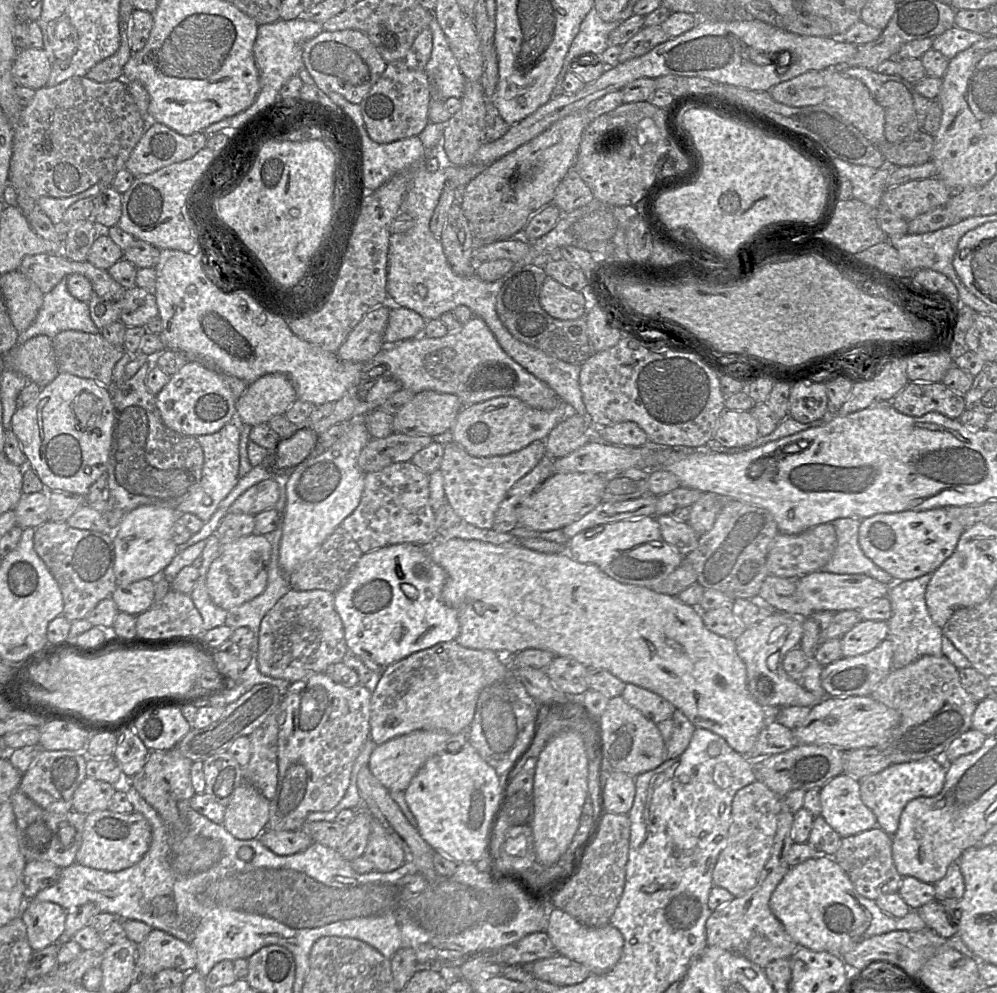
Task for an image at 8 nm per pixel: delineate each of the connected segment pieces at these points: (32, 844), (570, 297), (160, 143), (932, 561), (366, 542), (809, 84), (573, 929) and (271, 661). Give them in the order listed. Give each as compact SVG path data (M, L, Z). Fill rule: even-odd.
M20 789L10 794L10 801L13 805L14 814L19 830L21 852L27 861L49 861L60 868L66 868L76 863L76 854L82 844L82 833L87 815L71 810L64 814L51 813L25 795ZM65 827L73 827L75 835L70 845L62 844L60 831Z
M548 276L541 287L539 302L548 315L558 320L576 320L586 315L584 294Z
M149 122L125 168L135 178L151 174L160 168L193 157L206 147L207 140L208 136L204 132L181 135L161 123Z
M944 508L922 511L880 513L861 520L859 544L864 554L877 566L889 573L896 581L911 580L932 574L954 552L965 528L950 517Z
M411 461L394 463L379 471L366 473L359 505L340 525L352 536L363 553L401 543L428 547L439 539L435 514L429 502L429 475Z
M808 71L777 84L768 92L775 101L791 107L821 104L826 95L823 72Z
M551 908L546 933L558 954L585 965L590 975L603 975L609 972L622 955L624 938L617 928L610 924L602 927L587 927L558 908Z
M290 589L261 621L258 667L264 675L285 679L292 683L311 674L325 672L329 665L342 662L347 652L344 626L334 605L334 593L320 589L307 591Z

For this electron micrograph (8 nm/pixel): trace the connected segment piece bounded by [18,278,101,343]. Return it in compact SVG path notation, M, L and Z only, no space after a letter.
M66 278L44 294L43 303L35 320L18 335L18 343L34 336L53 338L62 331L75 330L96 334L100 330L91 319L88 303L74 298L68 291Z

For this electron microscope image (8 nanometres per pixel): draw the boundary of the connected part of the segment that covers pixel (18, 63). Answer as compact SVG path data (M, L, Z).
M25 48L18 51L12 68L18 86L36 91L47 85L50 73L51 65L44 49Z

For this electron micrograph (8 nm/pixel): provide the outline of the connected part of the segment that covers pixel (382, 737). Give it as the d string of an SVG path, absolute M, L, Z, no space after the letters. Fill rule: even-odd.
M456 640L438 643L431 648L425 650L420 650L411 654L410 656L391 664L386 667L383 675L381 676L380 681L377 684L375 691L372 694L371 701L371 719L370 719L370 738L376 745L381 745L393 738L409 734L416 730L434 730L434 731L447 731L452 734L459 733L461 731L467 730L468 726L473 720L477 700L481 691L491 686L495 683L502 682L504 680L510 680L514 676L512 667L510 665L510 660L508 660L510 655L514 654L501 654L500 656L497 653L490 650L478 650L471 649L461 646Z

